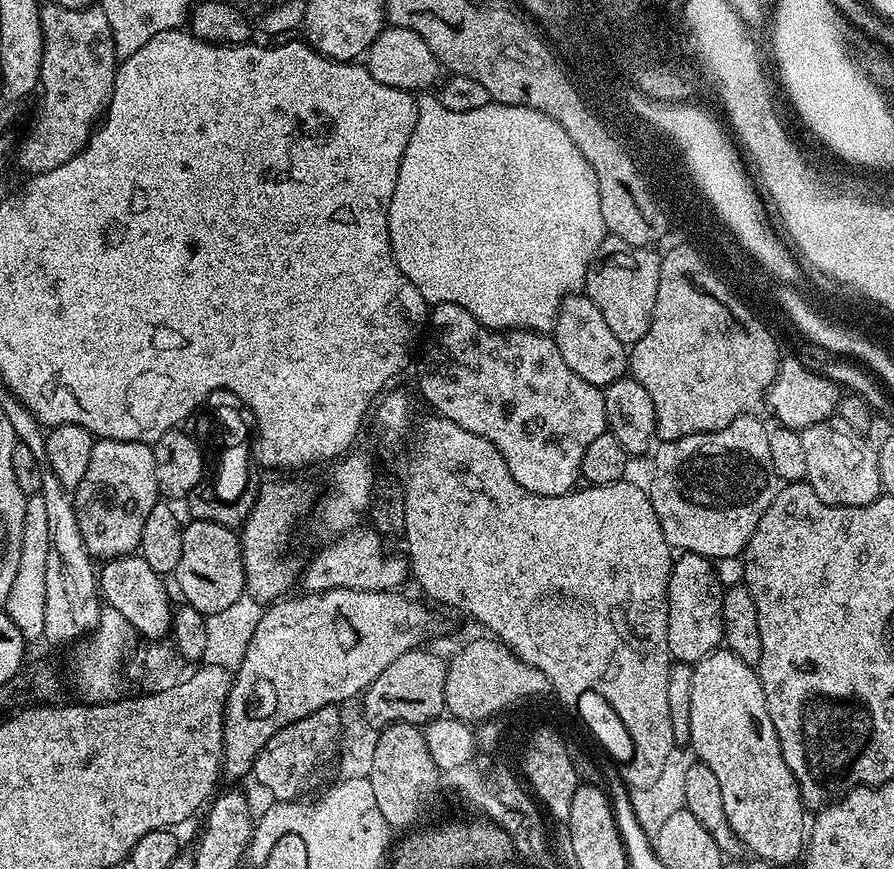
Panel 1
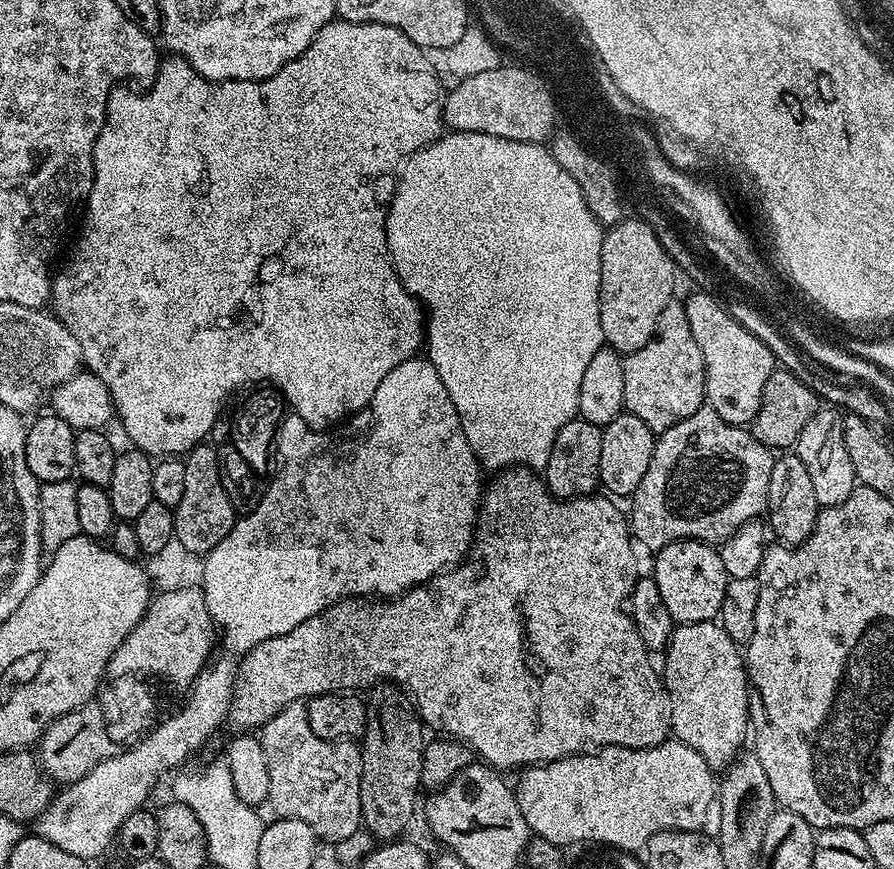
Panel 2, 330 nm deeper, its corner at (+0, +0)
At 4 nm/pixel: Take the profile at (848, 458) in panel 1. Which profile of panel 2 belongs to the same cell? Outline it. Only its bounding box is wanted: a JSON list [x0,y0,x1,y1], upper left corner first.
[794,407,858,508]

